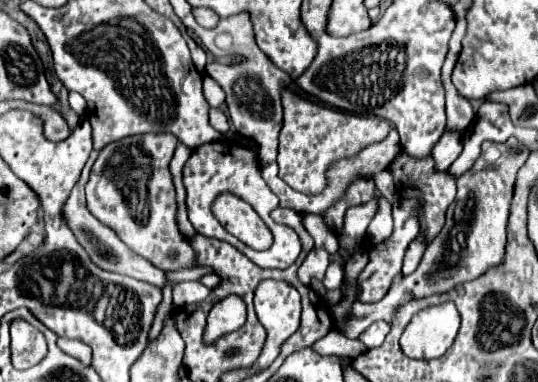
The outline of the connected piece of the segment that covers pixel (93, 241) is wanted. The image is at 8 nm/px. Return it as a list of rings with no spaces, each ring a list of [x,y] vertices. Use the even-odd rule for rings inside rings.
[[[92,151],[92,153],[90,153],[90,159],[88,159],[84,171],[82,171],[80,181],[76,183],[76,187],[72,189],[72,195],[68,197],[68,201],[66,201],[66,205],[64,205],[64,217],[66,217],[66,221],[68,221],[68,227],[72,229],[72,233],[74,233],[76,239],[78,239],[78,243],[86,249],[86,253],[90,255],[90,259],[92,259],[98,267],[102,267],[102,269],[106,269],[106,271],[112,271],[112,273],[120,273],[120,275],[130,275],[130,277],[134,277],[134,279],[148,281],[148,283],[152,283],[152,285],[162,285],[162,283],[164,283],[164,273],[162,273],[160,269],[156,269],[152,263],[142,261],[142,257],[136,255],[130,247],[126,247],[126,245],[120,241],[120,237],[118,237],[110,227],[106,227],[104,223],[100,223],[100,221],[88,211],[88,207],[86,207],[86,197],[84,197],[84,185],[86,185],[86,181],[88,181],[88,173],[90,173],[90,169],[92,169],[92,165],[94,165],[96,159],[98,159],[98,151]]]

